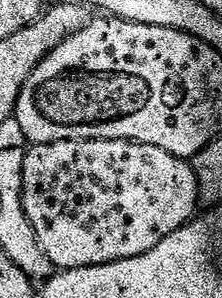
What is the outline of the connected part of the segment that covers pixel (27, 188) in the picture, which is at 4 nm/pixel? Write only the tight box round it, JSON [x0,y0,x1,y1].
[22,139,200,269]

